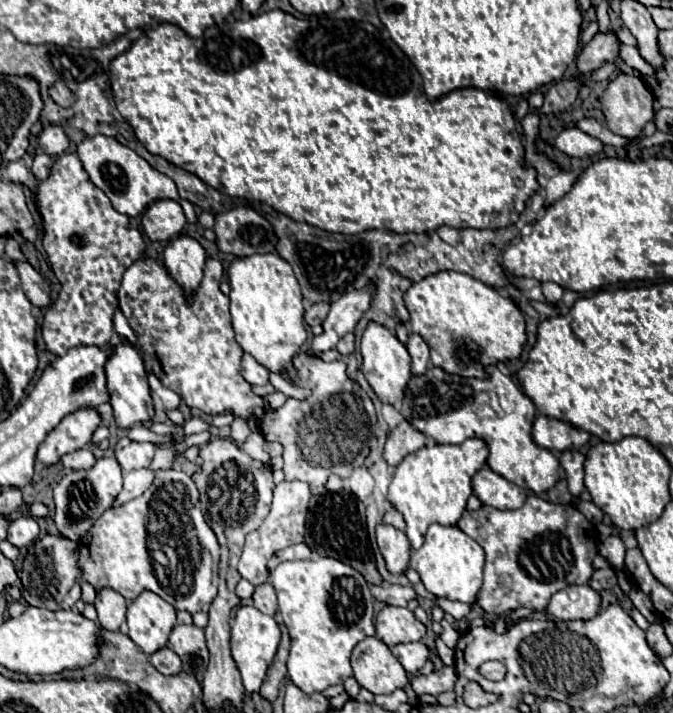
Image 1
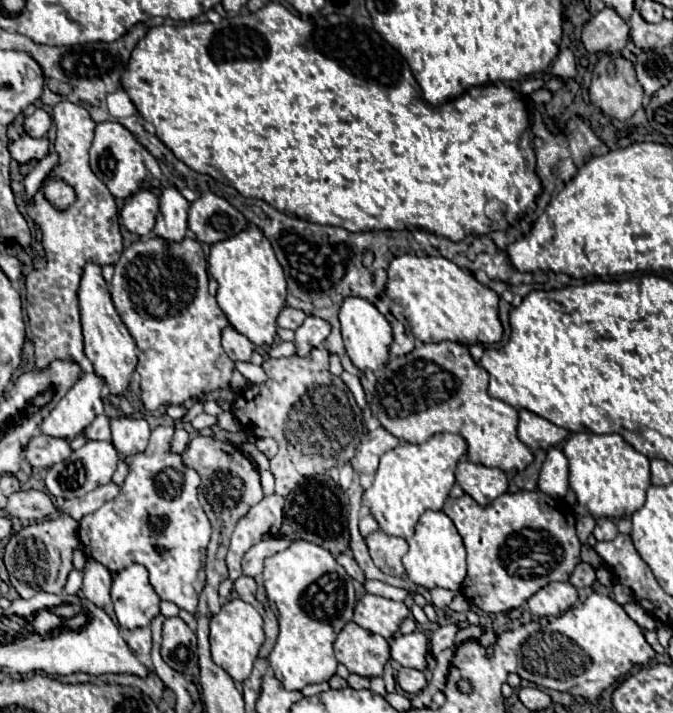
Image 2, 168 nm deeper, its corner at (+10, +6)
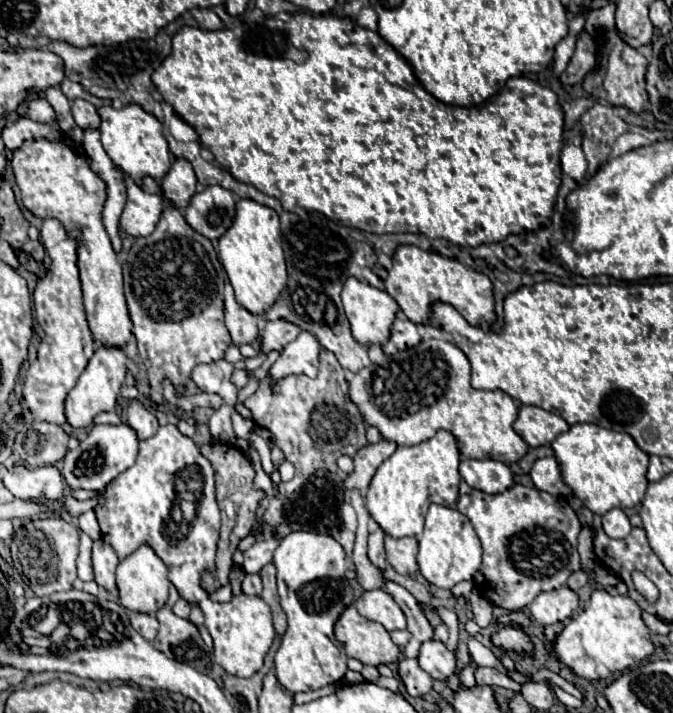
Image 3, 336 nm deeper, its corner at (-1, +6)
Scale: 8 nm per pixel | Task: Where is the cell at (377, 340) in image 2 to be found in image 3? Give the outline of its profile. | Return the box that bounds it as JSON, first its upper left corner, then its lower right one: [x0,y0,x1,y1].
[342,277,398,345]

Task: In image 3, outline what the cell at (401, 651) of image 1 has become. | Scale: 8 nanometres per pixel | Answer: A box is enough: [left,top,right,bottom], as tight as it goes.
[418,639,456,681]

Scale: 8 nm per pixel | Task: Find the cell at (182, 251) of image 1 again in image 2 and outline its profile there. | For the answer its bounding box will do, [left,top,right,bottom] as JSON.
[153,187,189,243]

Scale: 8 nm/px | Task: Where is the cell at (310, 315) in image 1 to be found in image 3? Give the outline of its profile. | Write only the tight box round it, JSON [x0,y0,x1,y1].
[260,321,300,353]

